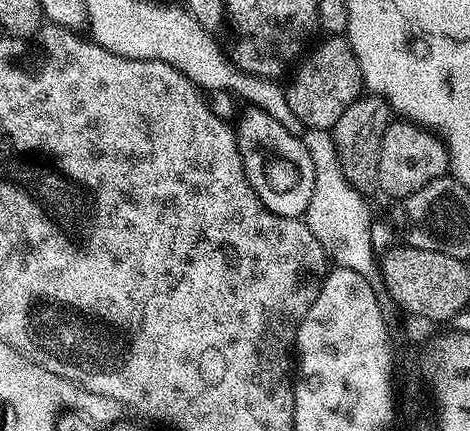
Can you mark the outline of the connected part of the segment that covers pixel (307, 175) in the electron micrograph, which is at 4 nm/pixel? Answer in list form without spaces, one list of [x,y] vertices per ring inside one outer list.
[[[252,106],[243,109],[243,113],[238,113],[239,124],[236,123],[234,129],[249,186],[253,186],[259,201],[269,210],[273,210],[273,214],[302,217],[313,194],[313,162],[309,159],[309,150],[305,150],[300,137],[289,134],[265,110]]]

